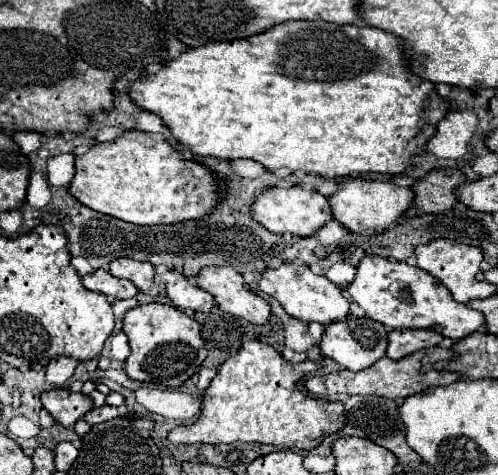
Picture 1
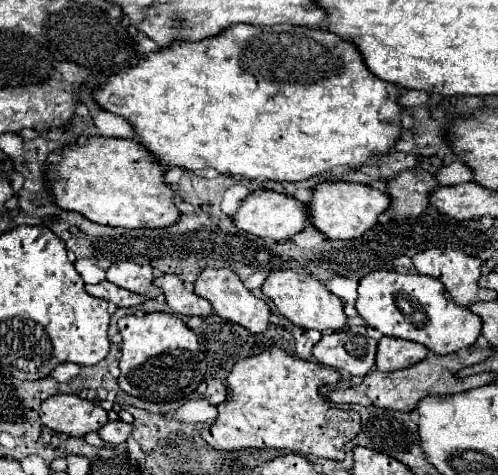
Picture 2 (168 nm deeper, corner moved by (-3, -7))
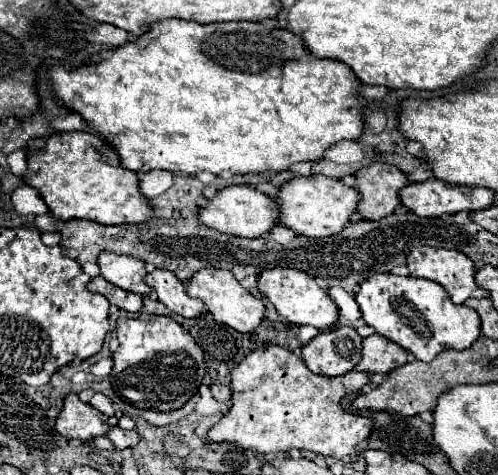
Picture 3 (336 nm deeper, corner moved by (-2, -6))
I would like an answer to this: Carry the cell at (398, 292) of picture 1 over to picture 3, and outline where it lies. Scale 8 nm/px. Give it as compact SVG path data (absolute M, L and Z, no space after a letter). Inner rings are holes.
M375 273L361 283L355 299L367 325L411 351L419 361L431 361L445 349L467 349L481 335L479 315L475 315L467 305L453 305L447 291L429 279Z

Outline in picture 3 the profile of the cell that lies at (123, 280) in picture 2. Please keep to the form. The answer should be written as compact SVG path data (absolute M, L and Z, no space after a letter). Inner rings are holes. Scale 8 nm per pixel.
M103 251L99 255L99 267L101 267L101 277L105 277L109 283L113 283L125 291L133 291L139 295L149 295L153 291L143 281L147 271L145 271L145 263L141 259Z

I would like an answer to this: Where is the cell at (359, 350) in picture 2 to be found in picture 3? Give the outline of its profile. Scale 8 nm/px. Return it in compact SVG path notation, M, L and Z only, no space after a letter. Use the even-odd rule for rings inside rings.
M353 327L319 333L301 349L303 361L317 375L343 375L361 361L361 341L363 337Z

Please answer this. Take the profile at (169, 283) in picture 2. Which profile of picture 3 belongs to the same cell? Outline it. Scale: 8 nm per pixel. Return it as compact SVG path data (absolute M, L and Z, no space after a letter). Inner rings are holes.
M155 269L153 273L145 275L145 283L155 289L159 301L173 313L183 317L199 317L201 313L205 313L205 305L199 299L189 297L185 285L171 271Z

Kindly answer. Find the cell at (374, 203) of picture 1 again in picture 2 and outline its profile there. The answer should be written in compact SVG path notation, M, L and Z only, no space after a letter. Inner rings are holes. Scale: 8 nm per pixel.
M320 182L312 188L312 198L308 202L308 214L312 218L312 226L322 232L330 240L352 240L368 232L382 214L390 206L390 198L386 192L374 190L366 184L352 182Z

